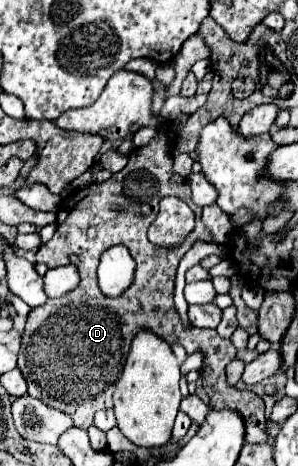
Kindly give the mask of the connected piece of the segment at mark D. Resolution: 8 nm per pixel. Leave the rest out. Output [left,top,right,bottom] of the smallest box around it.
[19,134,271,444]

